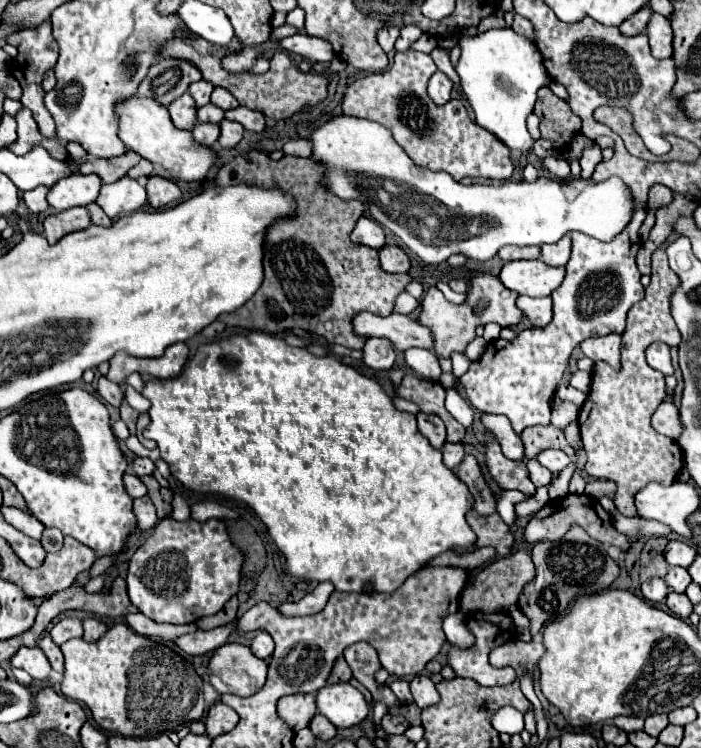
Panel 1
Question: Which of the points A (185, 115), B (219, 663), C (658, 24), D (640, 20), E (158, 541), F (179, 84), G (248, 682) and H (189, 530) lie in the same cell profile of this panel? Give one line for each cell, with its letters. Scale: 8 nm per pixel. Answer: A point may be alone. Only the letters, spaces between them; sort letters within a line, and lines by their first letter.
A
B G
C
D
E H
F

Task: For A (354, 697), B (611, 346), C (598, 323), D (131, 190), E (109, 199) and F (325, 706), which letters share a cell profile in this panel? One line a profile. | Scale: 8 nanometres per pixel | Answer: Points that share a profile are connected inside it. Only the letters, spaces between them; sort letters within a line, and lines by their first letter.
A F
B
C
D E

